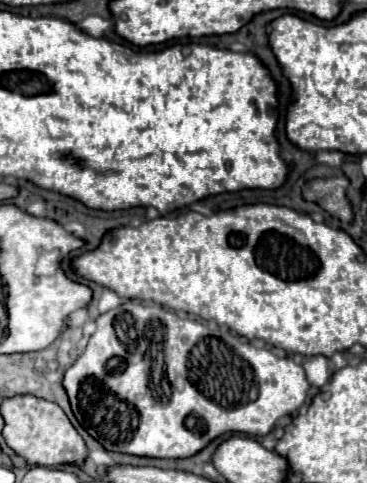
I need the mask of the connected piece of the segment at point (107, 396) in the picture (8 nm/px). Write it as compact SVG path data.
M127 301L119 305L117 309L111 309L95 319L95 333L91 335L85 351L81 357L65 371L63 375L63 389L67 391L73 415L81 423L81 427L97 439L105 449L117 451L117 453L129 453L139 457L161 457L161 459L183 459L191 457L197 451L201 451L207 443L211 443L215 437L223 433L247 433L247 435L267 435L277 419L291 415L307 401L307 389L309 381L305 377L305 371L301 365L297 365L289 357L277 357L265 347L253 347L251 343L241 343L231 333L223 333L223 329L211 329L195 319L189 317L177 317L175 311L163 309L161 305L143 305L135 301Z

